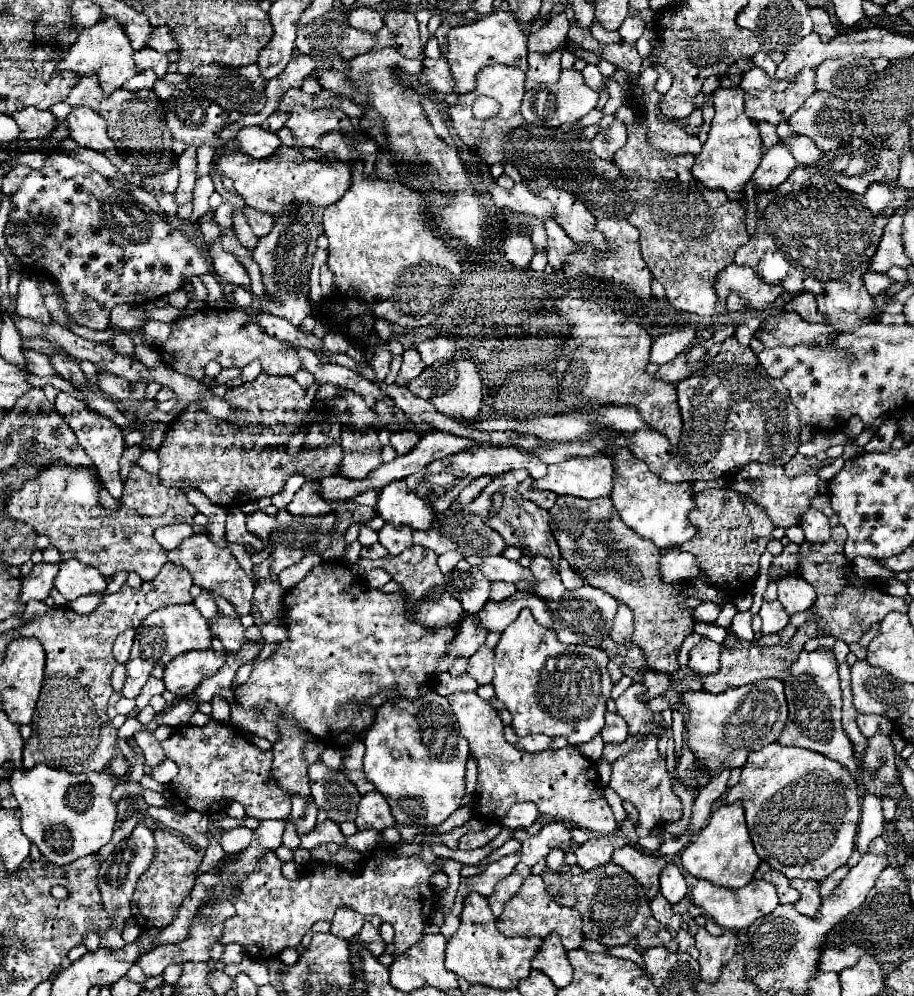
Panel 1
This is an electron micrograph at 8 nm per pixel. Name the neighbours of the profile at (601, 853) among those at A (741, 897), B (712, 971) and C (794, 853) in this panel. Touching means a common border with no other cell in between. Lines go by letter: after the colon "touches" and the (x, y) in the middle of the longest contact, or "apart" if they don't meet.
A: apart
B: apart
C: apart

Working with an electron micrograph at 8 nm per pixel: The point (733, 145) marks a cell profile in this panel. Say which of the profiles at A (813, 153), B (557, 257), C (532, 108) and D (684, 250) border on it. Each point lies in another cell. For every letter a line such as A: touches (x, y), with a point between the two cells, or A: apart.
A: apart
B: apart
C: apart
D: touches (706, 186)

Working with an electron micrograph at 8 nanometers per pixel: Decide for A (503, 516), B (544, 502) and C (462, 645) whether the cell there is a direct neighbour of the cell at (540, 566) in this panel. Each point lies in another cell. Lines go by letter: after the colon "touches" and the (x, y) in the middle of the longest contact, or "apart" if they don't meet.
A: touches (548, 558)
B: apart
C: apart

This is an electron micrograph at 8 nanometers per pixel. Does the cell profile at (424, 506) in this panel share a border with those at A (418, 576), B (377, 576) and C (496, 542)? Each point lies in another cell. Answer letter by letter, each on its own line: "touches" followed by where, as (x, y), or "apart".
A: apart
B: apart
C: touches (430, 525)

